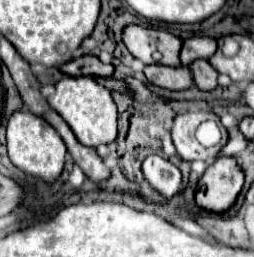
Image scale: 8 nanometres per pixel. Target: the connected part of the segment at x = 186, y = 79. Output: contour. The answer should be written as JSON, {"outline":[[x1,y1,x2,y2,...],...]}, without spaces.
{"outline":[[148,65,148,67,144,67,144,75,150,83,170,89,170,91,182,91,182,89,190,89,194,85,192,73,188,67]]}

